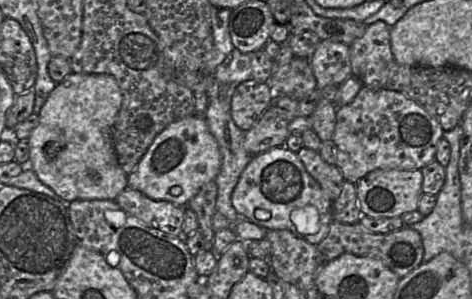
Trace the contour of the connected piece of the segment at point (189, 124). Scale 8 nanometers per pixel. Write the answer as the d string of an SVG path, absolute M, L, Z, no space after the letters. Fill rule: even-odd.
M194 114L168 125L153 140L135 169L128 175L128 186L153 200L167 200L186 207L200 188L214 180L221 168L218 143L209 130L204 115ZM179 186L183 192L172 196L169 189Z

